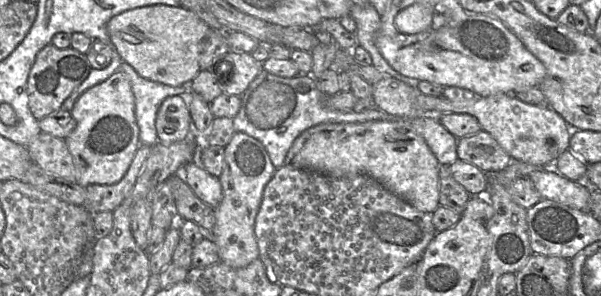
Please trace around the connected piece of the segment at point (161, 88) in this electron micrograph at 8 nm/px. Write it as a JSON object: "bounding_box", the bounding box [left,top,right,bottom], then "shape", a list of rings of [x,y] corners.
{"bounding_box":[119,61,189,146],"shape":[[[124,61],[119,71],[127,75],[132,87],[140,144],[153,146],[158,142],[155,121],[159,107],[168,97],[182,96],[186,98],[189,91],[188,86],[174,87],[147,80]]]}

